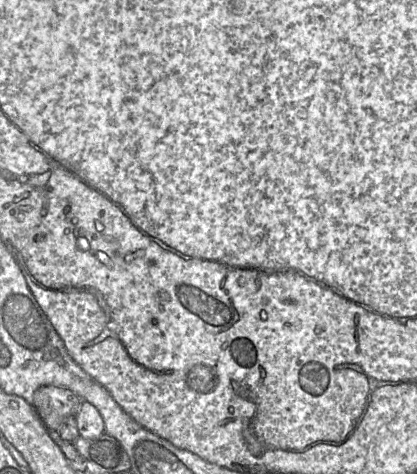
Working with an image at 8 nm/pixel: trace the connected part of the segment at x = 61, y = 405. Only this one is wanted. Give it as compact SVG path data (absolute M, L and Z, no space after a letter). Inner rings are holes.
M47 385L34 392L32 406L48 430L58 430L65 418L76 416L82 402L69 389Z

